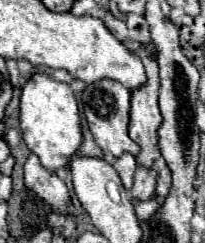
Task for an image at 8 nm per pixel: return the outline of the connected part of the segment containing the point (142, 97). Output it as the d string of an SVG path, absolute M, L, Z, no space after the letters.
M145 46L133 50L141 56L145 64L147 82L131 92L131 122L129 122L129 136L141 146L137 156L137 164L145 168L153 168L155 160L161 156L159 152L159 136L157 130L163 122L157 98L159 98L159 66L151 60L151 54Z

